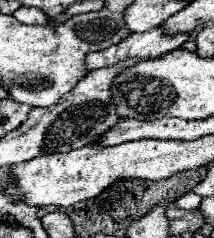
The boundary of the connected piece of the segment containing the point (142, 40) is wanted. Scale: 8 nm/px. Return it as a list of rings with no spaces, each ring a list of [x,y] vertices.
[[[152,28],[148,32],[130,34],[124,42],[110,46],[108,50],[100,50],[96,54],[88,54],[88,70],[114,66],[116,62],[124,62],[128,58],[158,58],[166,52],[180,48],[192,34],[166,34],[164,28]]]

